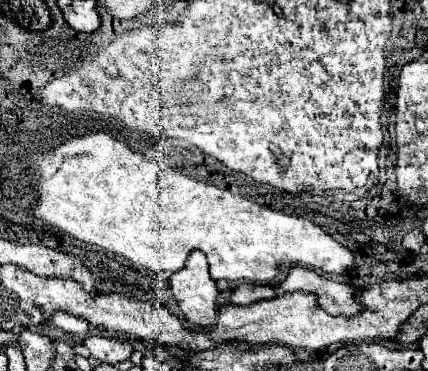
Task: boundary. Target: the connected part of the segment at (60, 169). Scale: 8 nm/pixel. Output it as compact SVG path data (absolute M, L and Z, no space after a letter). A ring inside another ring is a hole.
M88 133L84 137L66 141L56 151L38 155L38 171L34 171L34 175L38 177L36 191L40 193L40 201L34 201L30 211L36 217L46 219L50 225L80 241L118 253L152 271L180 271L194 249L200 249L208 257L210 277L214 281L244 279L252 283L268 283L288 265L322 269L336 275L356 269L354 253L342 243L334 241L310 219L286 215L266 205L258 205L252 199L232 193L224 185L218 187L214 183L200 181L198 177L184 175L168 163L146 159L108 133Z

